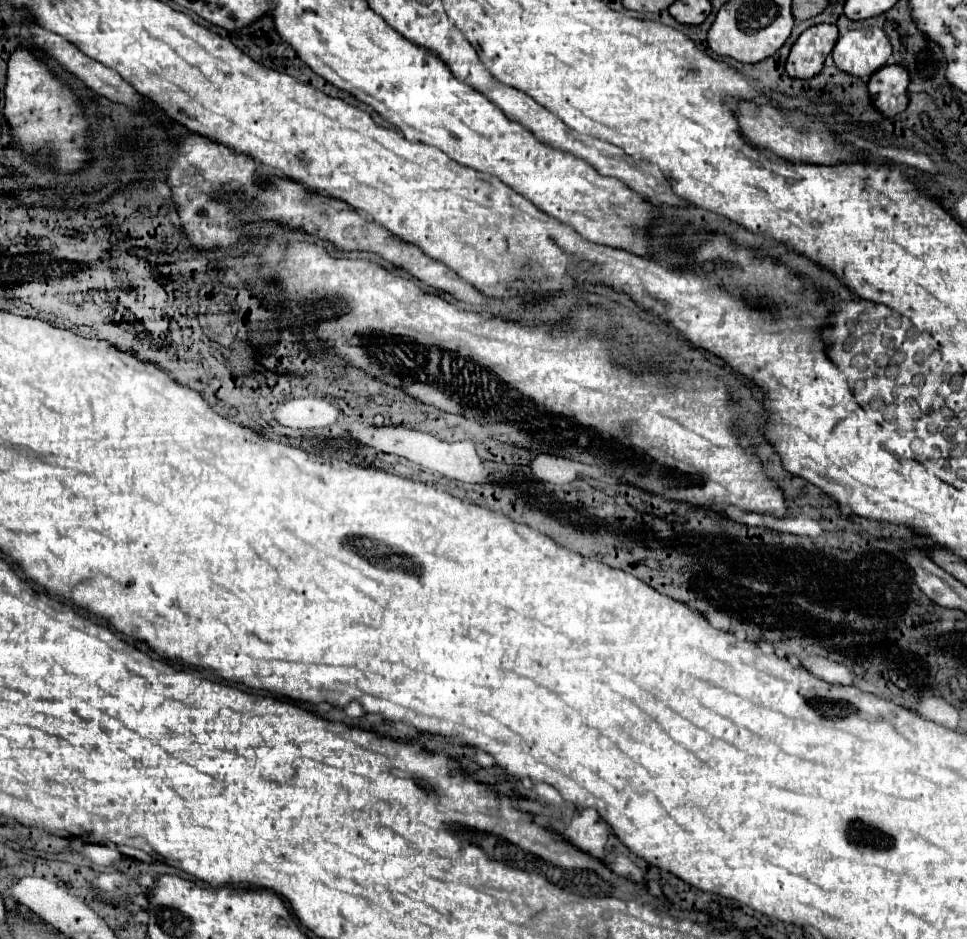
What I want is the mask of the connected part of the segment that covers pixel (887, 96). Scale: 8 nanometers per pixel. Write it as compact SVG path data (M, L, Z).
M898 64L884 66L874 72L868 80L868 92L874 108L886 118L904 112L908 106L908 82L908 72Z

